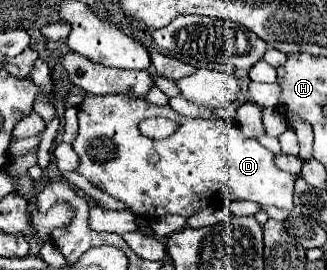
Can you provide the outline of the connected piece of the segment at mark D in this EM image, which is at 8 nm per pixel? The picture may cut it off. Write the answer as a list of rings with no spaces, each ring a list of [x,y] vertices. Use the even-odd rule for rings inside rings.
[[[105,94],[105,96],[85,96],[79,106],[79,134],[73,142],[73,150],[79,154],[77,172],[85,176],[95,188],[121,200],[135,216],[145,216],[147,220],[161,218],[167,214],[179,214],[189,218],[195,210],[205,206],[221,206],[225,200],[251,200],[259,206],[293,208],[293,180],[295,176],[283,172],[275,166],[271,152],[261,146],[255,138],[245,138],[243,132],[229,120],[203,120],[187,118],[175,112],[171,106],[157,106],[145,98],[133,98],[129,94]],[[163,116],[179,124],[179,128],[163,140],[147,138],[139,132],[139,124],[145,118]]]

